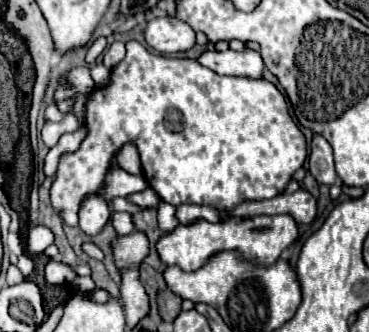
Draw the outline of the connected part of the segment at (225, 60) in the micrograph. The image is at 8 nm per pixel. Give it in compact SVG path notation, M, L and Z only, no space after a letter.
M226 50L226 52L204 52L198 62L216 74L222 76L244 76L244 78L262 78L264 62L256 50Z

